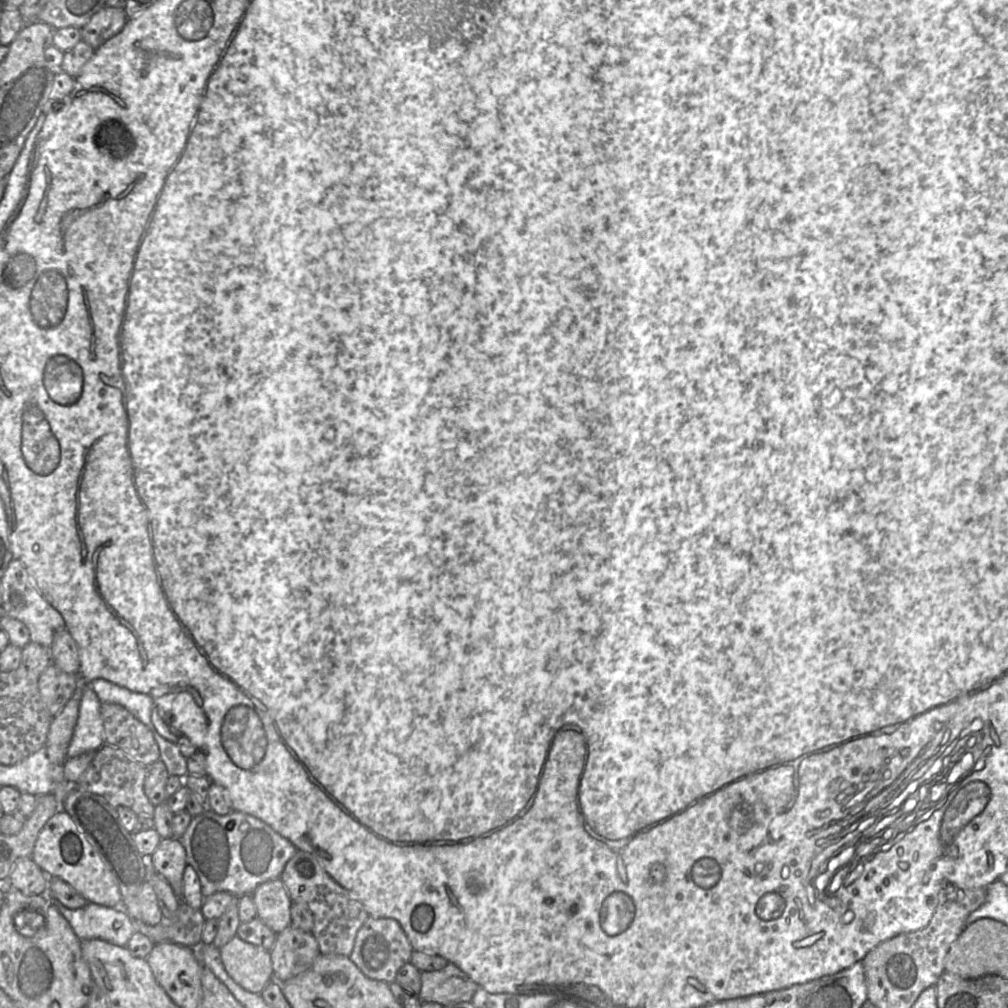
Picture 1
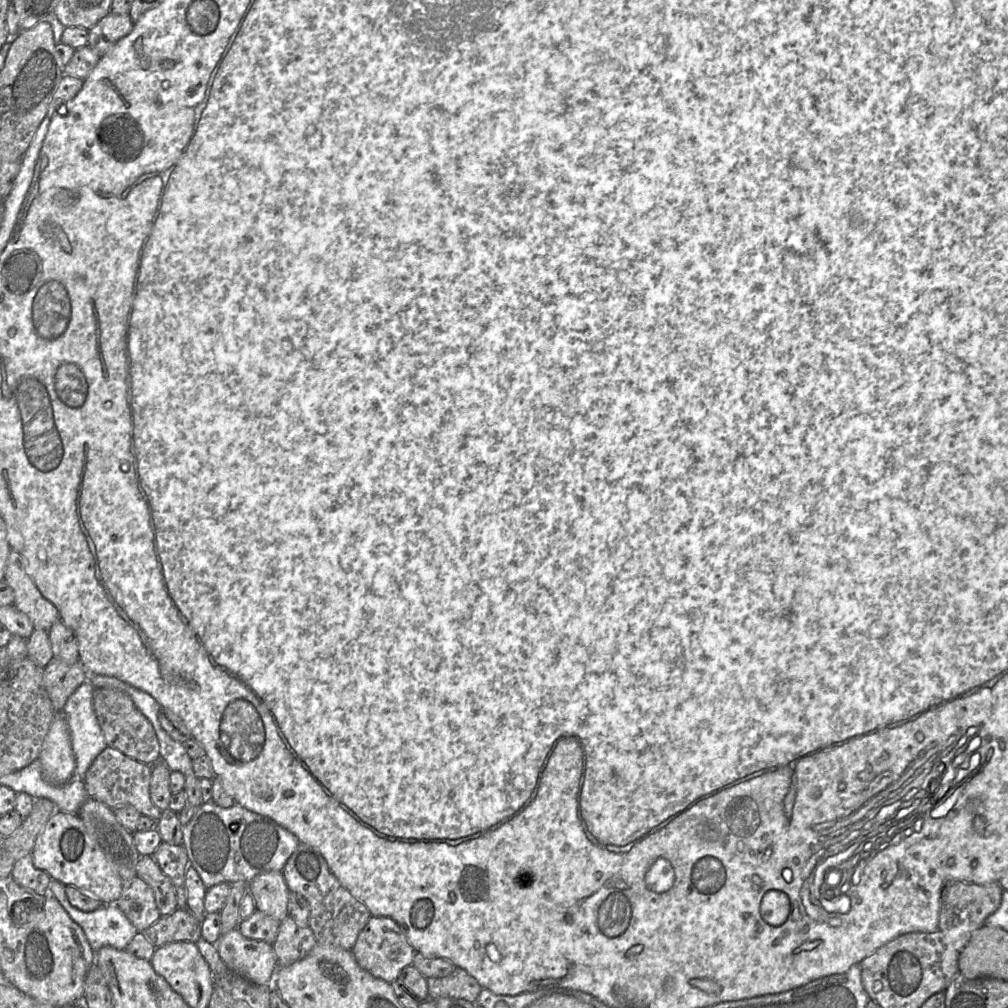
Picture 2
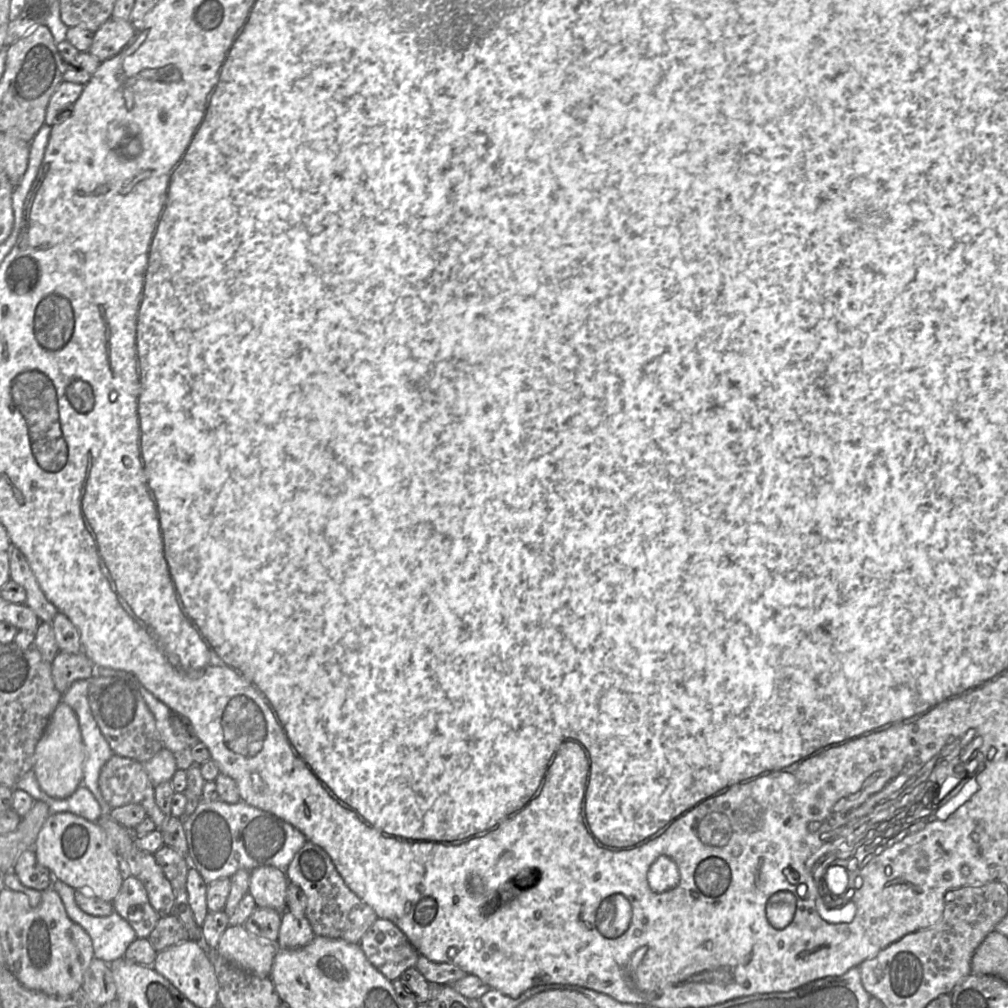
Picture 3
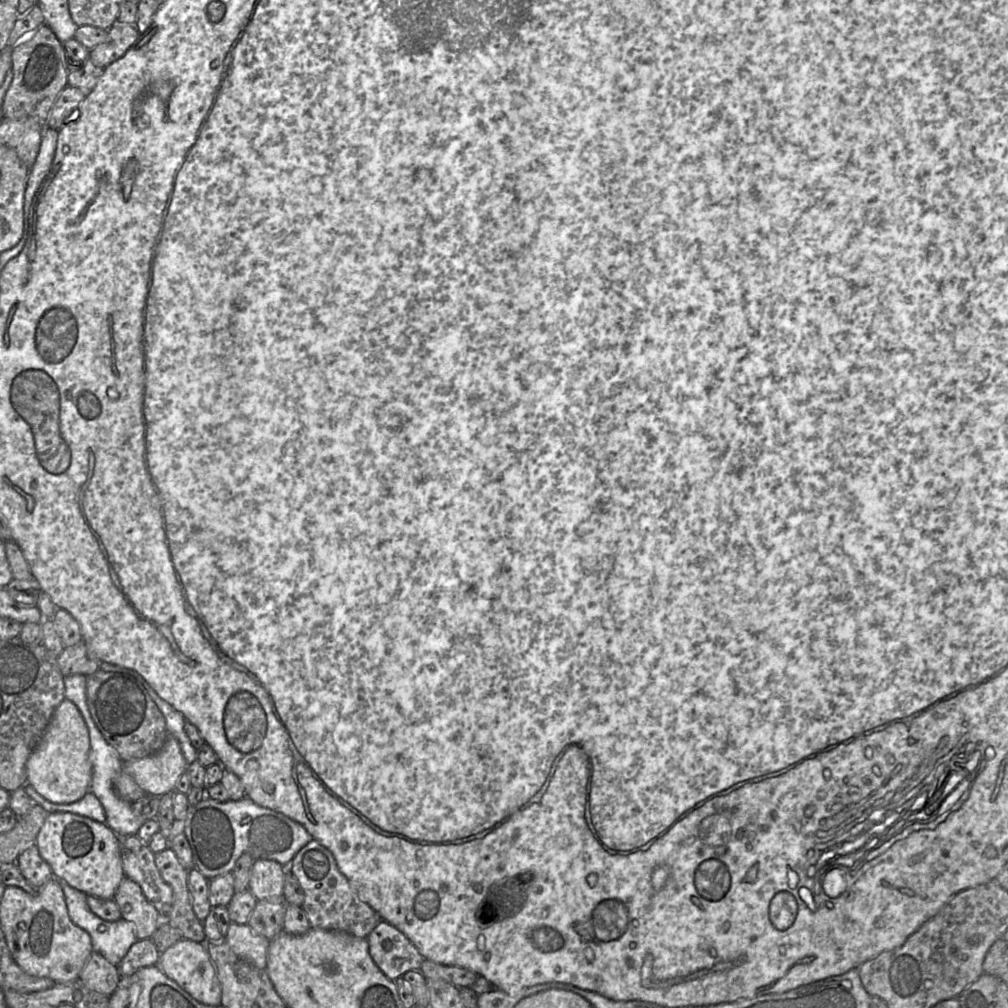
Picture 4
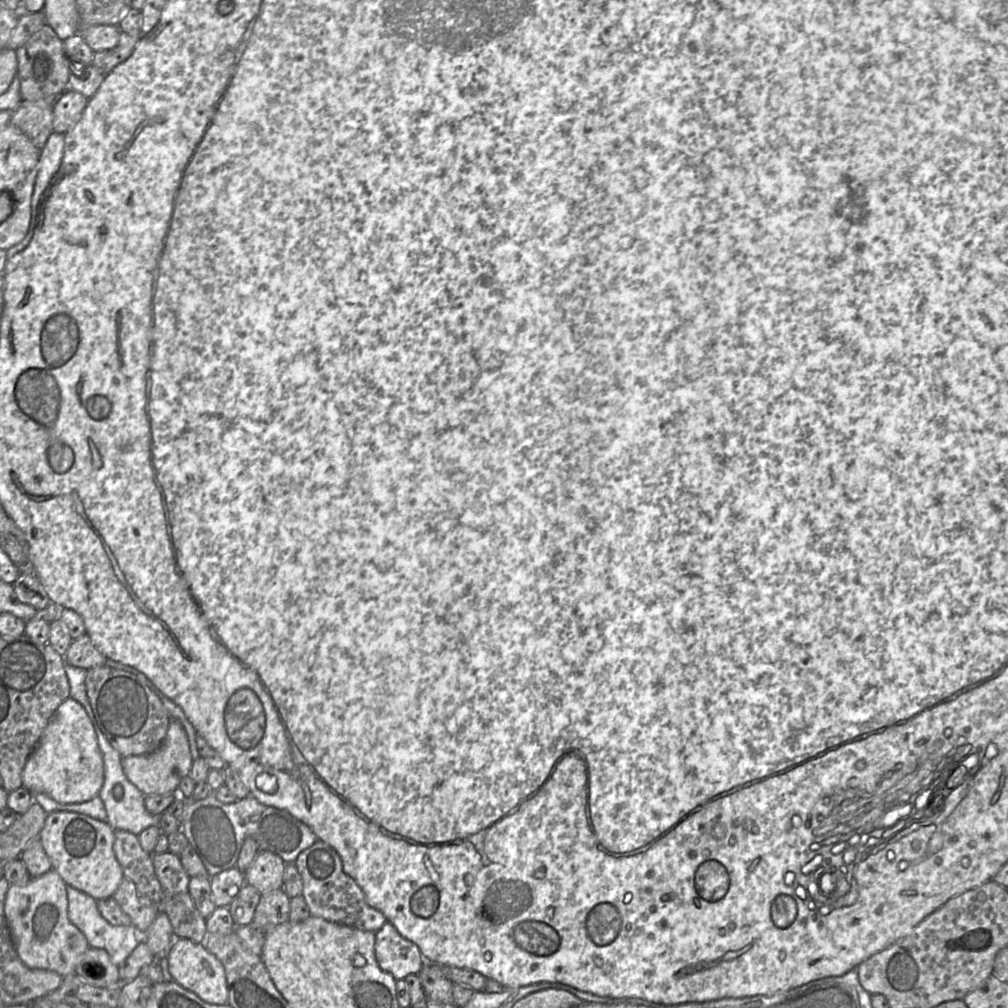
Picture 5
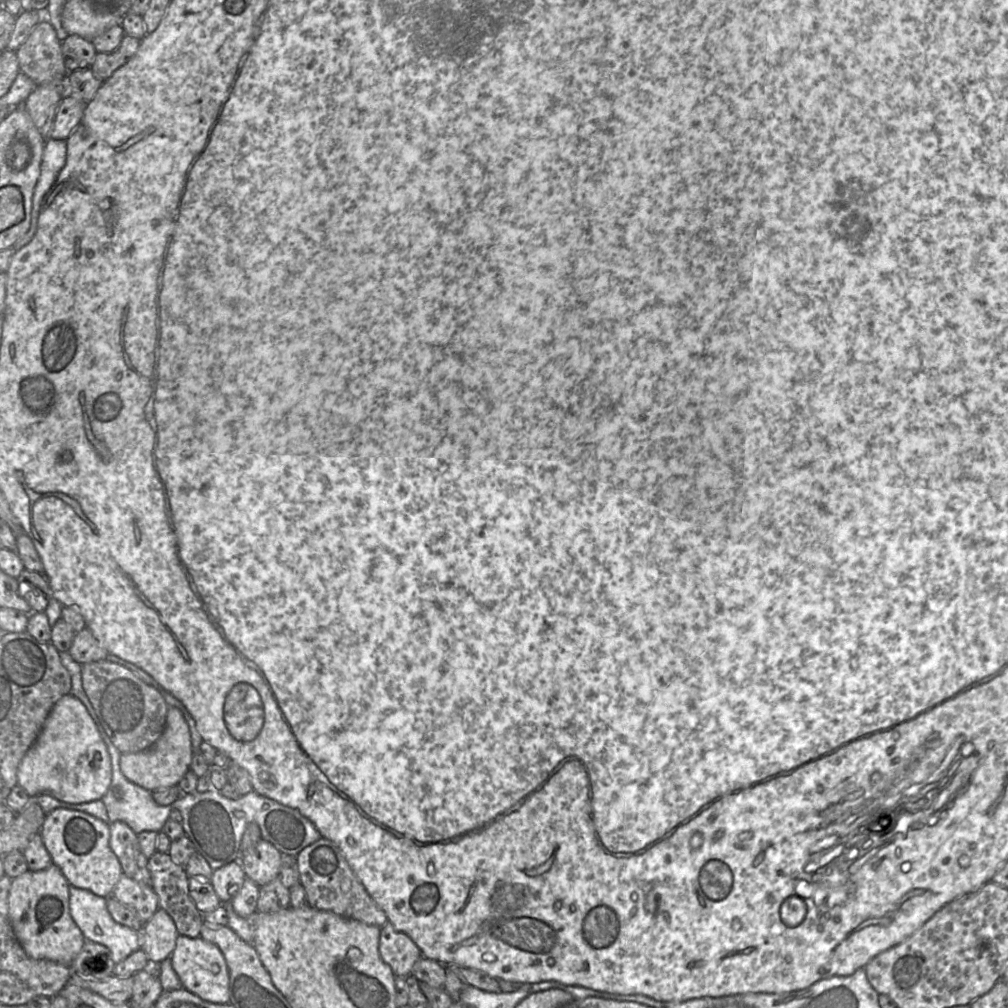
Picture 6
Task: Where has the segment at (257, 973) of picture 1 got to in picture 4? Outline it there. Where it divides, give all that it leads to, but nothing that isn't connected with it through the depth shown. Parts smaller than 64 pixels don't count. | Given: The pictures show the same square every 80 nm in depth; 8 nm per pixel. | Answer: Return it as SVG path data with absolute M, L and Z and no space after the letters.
M230 923L225 942L233 952L258 969L266 969L269 939L256 934L247 924Z

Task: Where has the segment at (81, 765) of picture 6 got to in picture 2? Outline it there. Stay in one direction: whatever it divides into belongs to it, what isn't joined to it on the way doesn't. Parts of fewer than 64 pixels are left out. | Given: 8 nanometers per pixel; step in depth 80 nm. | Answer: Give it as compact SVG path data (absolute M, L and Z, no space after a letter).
M63 711L55 712L39 760L43 779L53 786L63 786L75 776L70 728Z

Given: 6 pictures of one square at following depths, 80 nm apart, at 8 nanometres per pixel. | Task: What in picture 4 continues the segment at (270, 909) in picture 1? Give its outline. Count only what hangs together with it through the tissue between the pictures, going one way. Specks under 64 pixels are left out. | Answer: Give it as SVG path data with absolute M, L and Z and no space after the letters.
M255 860L248 889L258 901L283 899L286 869L273 860Z

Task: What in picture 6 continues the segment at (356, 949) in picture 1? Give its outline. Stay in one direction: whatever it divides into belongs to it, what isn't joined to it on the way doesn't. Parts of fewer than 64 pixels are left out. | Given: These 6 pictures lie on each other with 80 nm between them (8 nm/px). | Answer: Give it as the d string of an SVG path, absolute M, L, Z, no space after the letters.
M387 921L380 927L379 953L395 977L411 975L415 963L422 957L421 950L405 933L397 931Z

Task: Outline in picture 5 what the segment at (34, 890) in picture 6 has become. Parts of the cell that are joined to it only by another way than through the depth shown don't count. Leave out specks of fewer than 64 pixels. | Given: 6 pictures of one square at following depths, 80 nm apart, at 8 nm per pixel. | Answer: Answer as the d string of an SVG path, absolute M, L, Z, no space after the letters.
M57 871L30 878L23 884L10 884L4 905L5 917L13 944L22 962L31 969L52 970L65 977L74 974L82 955L89 948L84 934L68 918L67 884Z

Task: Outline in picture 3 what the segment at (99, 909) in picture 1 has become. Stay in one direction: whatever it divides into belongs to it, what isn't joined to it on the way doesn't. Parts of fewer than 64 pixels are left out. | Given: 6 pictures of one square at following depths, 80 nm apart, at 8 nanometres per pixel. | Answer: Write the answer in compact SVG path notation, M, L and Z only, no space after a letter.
M55 880L53 889L59 894L68 917L80 925L90 936L93 945L94 957L111 964L113 961L124 957L129 945L137 938L134 929L117 912L113 911L109 916L97 917L83 912L75 902L76 890L61 880Z

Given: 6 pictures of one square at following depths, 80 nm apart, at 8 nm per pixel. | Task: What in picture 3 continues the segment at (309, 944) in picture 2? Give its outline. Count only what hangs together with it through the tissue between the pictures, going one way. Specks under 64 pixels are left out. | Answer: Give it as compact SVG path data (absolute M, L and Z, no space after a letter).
M286 910L282 914L278 947L297 949L309 944L315 935L306 916L296 916Z

